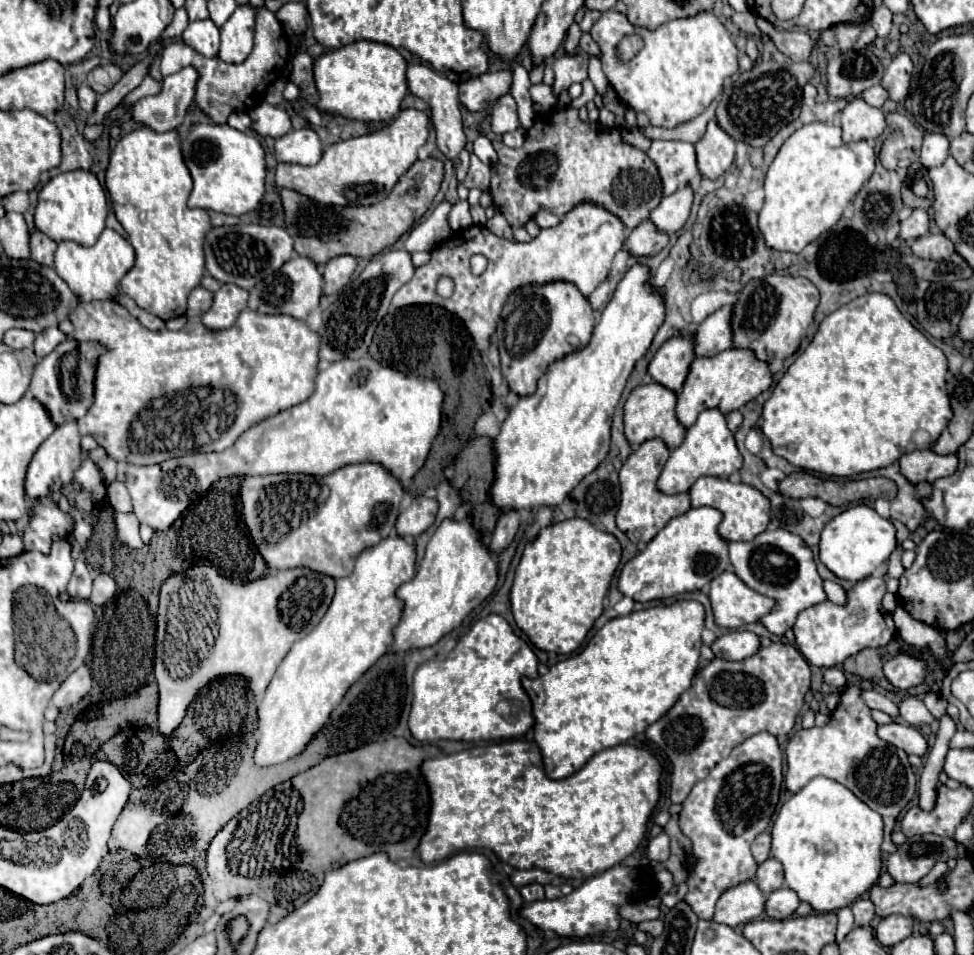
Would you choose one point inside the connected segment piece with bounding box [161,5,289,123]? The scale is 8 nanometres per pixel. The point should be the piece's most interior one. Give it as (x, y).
(221, 89)

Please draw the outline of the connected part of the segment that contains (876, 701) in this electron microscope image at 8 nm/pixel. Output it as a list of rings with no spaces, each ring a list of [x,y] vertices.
[[[865,689],[863,699],[865,699],[865,703],[867,703],[871,709],[885,711],[885,713],[891,715],[891,717],[897,717],[897,715],[899,715],[899,707],[897,707],[891,699],[887,699],[887,697],[881,695],[879,691],[875,691],[875,689]]]

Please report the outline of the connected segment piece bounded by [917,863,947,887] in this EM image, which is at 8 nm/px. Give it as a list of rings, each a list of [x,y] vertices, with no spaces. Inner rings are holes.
[[[937,863],[937,865],[935,865],[935,867],[933,867],[933,869],[931,869],[923,879],[921,879],[921,881],[917,881],[917,885],[919,885],[919,887],[925,887],[925,885],[933,883],[939,875],[943,875],[945,869],[947,869],[947,863]]]

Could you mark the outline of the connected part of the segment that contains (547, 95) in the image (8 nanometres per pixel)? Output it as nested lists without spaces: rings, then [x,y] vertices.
[[[545,83],[531,87],[531,97],[533,97],[533,101],[539,103],[545,111],[554,112],[554,110],[558,110],[559,99],[553,94],[551,86],[545,85]]]

